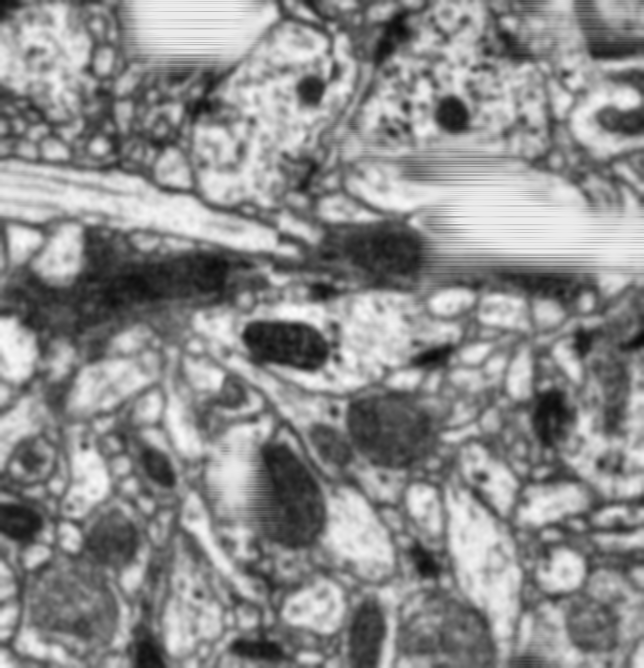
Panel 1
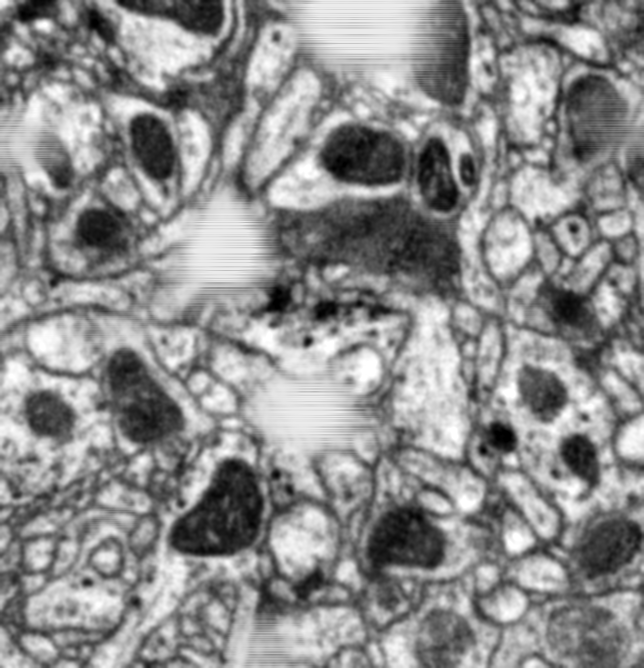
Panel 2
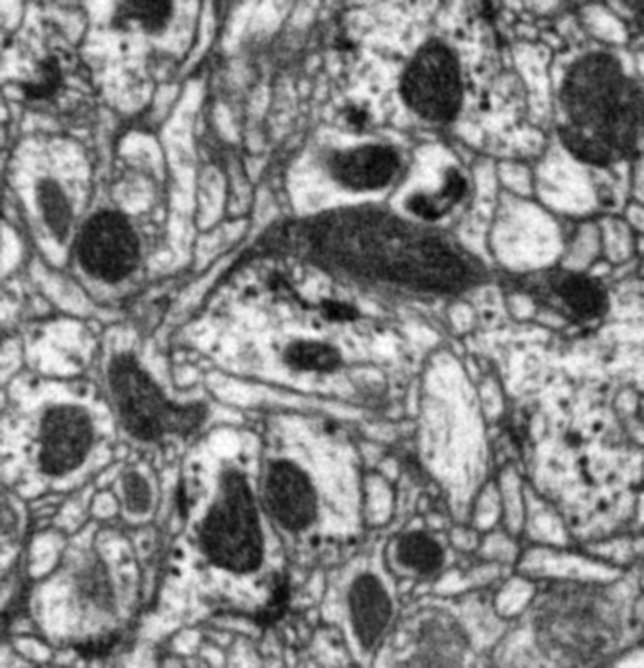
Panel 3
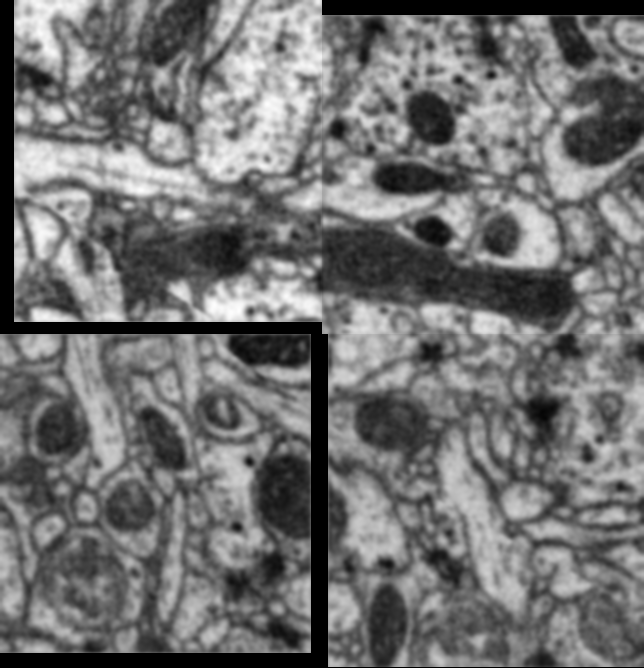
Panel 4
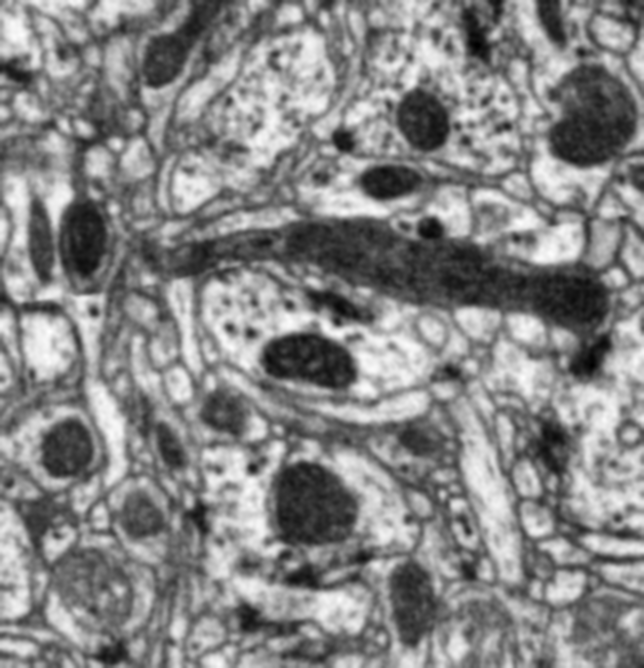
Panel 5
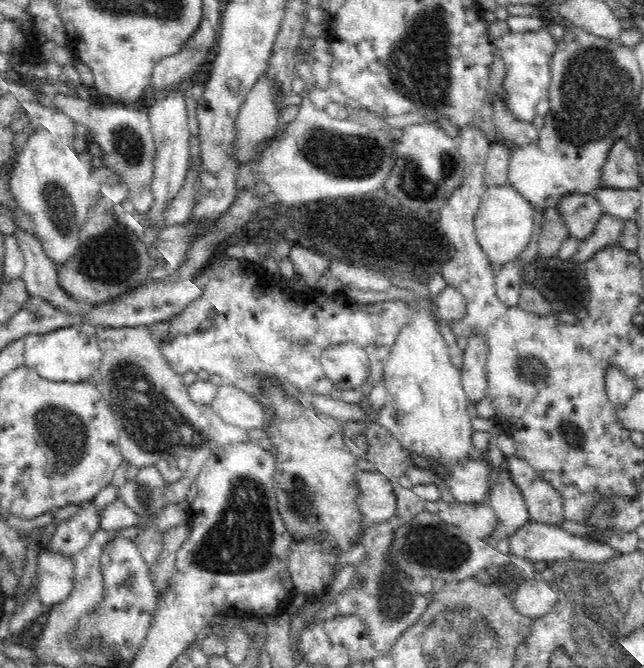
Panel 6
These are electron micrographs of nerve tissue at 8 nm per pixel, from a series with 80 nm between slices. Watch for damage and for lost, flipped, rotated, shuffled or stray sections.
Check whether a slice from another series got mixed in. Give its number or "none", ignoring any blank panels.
none

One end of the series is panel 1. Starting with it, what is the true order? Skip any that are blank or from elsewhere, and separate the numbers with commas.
1, 4, 5, 3, 6, 2

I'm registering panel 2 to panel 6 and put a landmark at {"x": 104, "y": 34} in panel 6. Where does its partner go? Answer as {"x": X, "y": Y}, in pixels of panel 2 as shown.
{"x": 133, "y": 26}

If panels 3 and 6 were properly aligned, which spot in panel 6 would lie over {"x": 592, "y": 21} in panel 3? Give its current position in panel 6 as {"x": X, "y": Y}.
{"x": 593, "y": 13}

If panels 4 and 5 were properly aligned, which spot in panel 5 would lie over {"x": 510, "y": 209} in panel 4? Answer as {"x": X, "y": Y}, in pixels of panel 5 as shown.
{"x": 507, "y": 210}

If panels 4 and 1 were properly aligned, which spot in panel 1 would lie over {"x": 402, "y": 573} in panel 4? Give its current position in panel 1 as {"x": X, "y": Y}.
{"x": 383, "y": 570}

